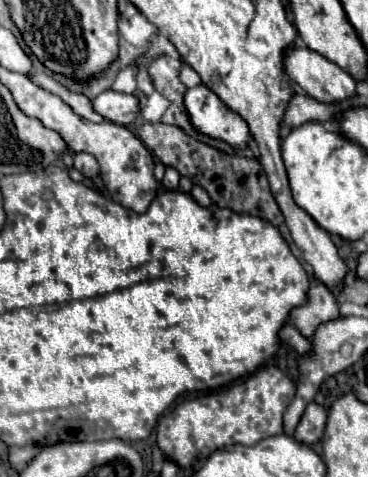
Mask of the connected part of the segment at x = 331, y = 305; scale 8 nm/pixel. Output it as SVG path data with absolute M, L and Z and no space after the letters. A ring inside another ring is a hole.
M312 285L308 293L308 303L290 313L290 321L306 339L314 335L318 325L334 319L340 319L338 301L326 285Z

